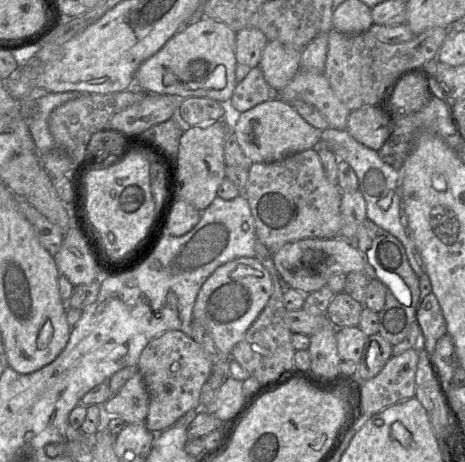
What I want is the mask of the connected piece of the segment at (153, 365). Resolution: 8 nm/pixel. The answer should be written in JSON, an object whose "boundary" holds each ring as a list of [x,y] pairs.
{"boundary":[[[168,330],[153,338],[139,356],[138,372],[144,379],[149,408],[145,426],[160,433],[175,424],[191,410],[200,409],[200,394],[213,368],[204,349],[190,336],[179,330]]]}

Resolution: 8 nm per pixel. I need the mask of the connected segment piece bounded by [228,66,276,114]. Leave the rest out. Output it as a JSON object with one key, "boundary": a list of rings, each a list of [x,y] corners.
{"boundary":[[[256,66],[237,83],[228,109],[231,114],[239,114],[273,98],[276,98],[276,91],[266,82],[261,68]]]}

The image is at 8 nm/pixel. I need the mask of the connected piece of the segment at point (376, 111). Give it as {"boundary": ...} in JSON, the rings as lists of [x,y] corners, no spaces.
{"boundary":[[[383,105],[364,106],[351,111],[346,131],[362,145],[378,151],[388,140],[392,120]]]}

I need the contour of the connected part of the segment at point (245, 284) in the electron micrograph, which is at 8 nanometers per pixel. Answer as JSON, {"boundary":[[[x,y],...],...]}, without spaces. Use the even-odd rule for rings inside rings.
{"boundary":[[[256,257],[234,259],[219,266],[203,283],[194,303],[193,319],[208,330],[221,353],[231,354],[266,306],[272,288],[269,271]]]}

